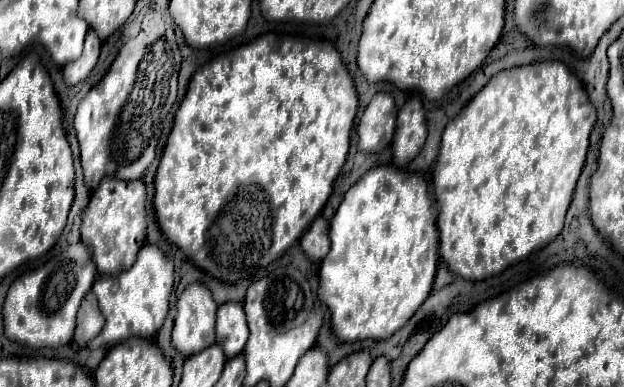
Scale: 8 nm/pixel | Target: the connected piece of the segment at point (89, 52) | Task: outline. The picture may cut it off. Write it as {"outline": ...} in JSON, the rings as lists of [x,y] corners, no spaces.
{"outline":[[[89,29],[87,37],[85,37],[85,45],[83,45],[81,57],[63,67],[65,83],[67,85],[77,85],[79,81],[83,81],[91,73],[91,69],[95,67],[95,63],[99,59],[99,51],[101,51],[101,39],[97,37],[97,33],[93,29]]]}

